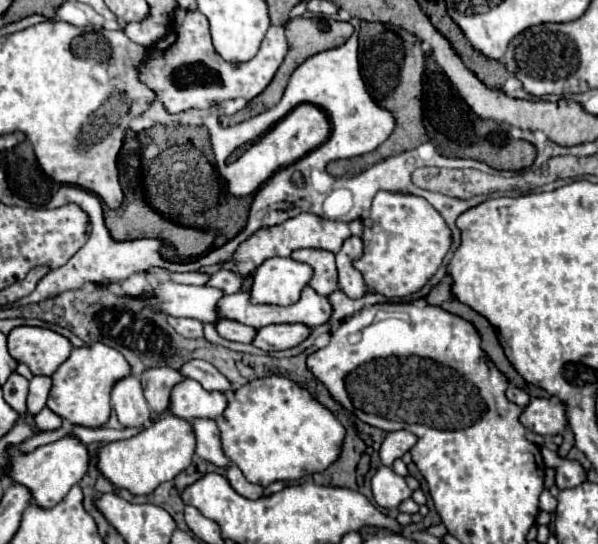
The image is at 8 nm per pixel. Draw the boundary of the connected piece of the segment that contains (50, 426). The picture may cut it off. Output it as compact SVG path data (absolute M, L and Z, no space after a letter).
M44 408L40 414L36 414L36 416L34 416L34 422L36 422L36 426L38 426L40 432L44 432L44 430L56 430L56 428L62 426L62 418L56 416L56 414L54 414L52 410L48 410L48 408Z

